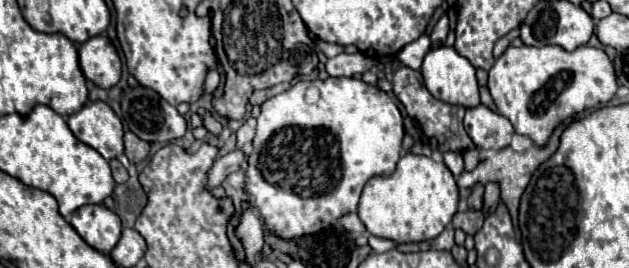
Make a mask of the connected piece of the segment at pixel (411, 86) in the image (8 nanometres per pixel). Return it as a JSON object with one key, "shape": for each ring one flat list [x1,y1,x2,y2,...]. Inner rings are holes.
{"shape":[[401,67,401,69,397,69,397,71,395,71,395,77,393,77,393,93,395,93,395,97,397,97,397,99,399,99,399,103,401,103,401,105,403,105,403,107,405,107,405,111,407,111,407,115,411,115,411,117,413,117,413,119,417,119,417,123,419,123,419,127,421,127,421,131,423,131,423,135,425,135,425,137,427,137,427,141,429,141,429,143,431,143,431,149,433,149,433,151,439,151,439,153,443,153,443,151,465,151,465,149,467,149,467,147,473,147,473,141,471,141,471,139,469,139,469,135,467,135,467,133,465,133,465,129,463,129,463,127,461,127,461,121,463,121,463,113,465,113,465,109,463,109,463,107,459,107,459,111,457,111,457,113,455,113,455,107,453,107,453,105,449,105,449,103,443,103,443,101,437,101,437,99,435,99,435,97,433,97,433,95,431,95,431,93,429,93,429,91,427,91,427,87,425,87,425,83,423,83,423,77,421,77,421,71,413,71,413,69,409,69,409,67],[453,113,455,113,455,115,457,115,457,117,455,117,455,119,457,119,457,131,453,131]]}

